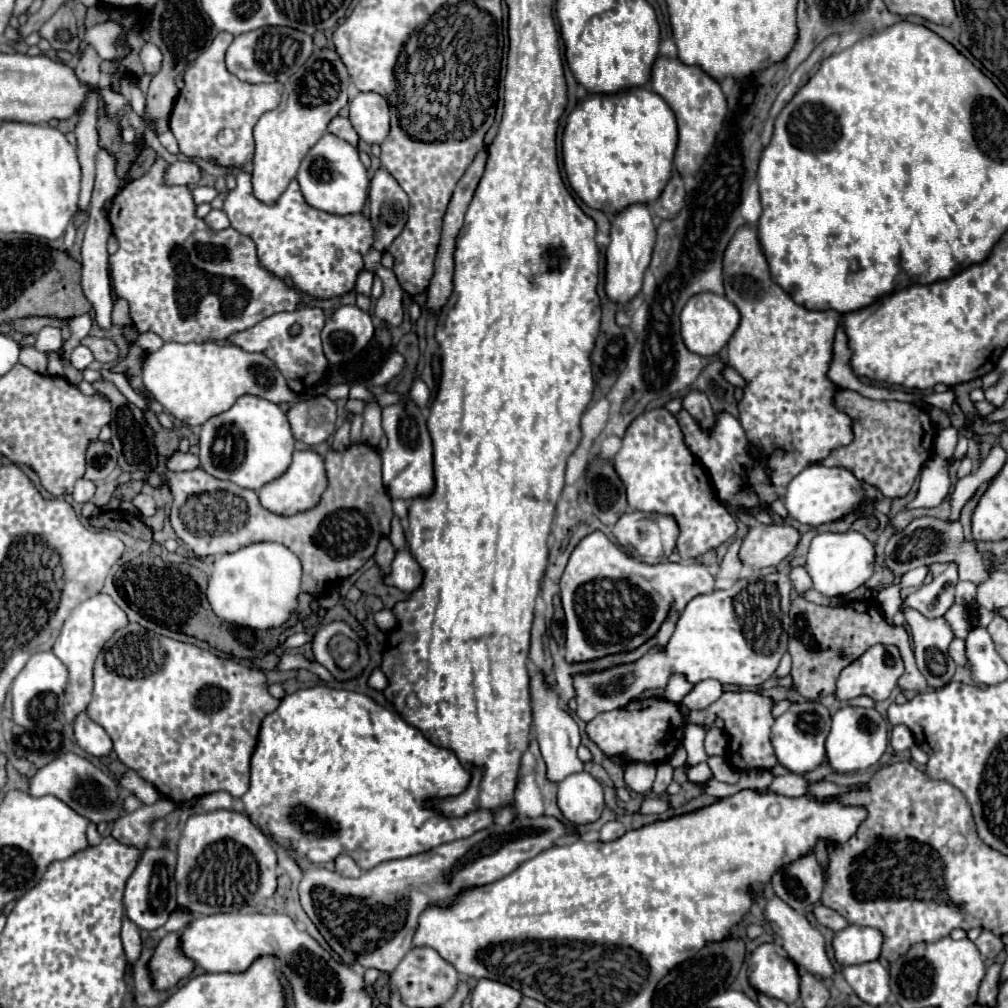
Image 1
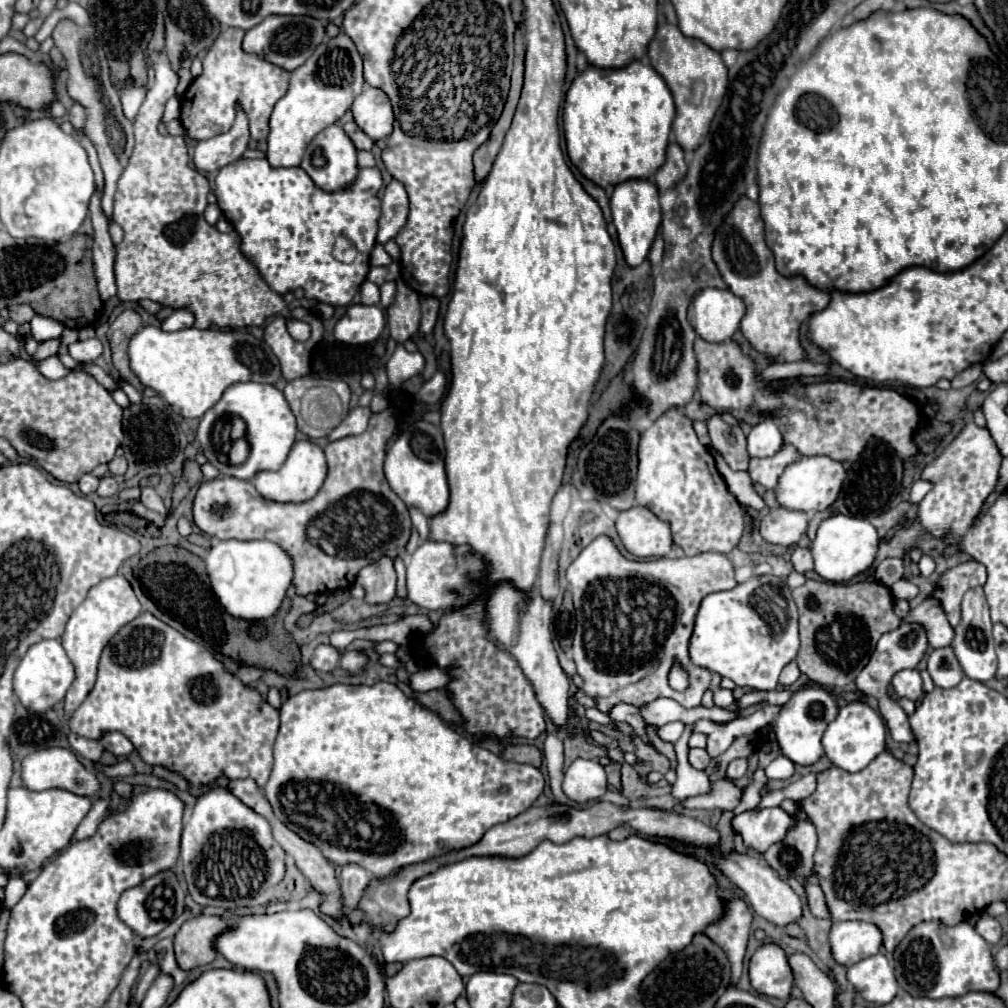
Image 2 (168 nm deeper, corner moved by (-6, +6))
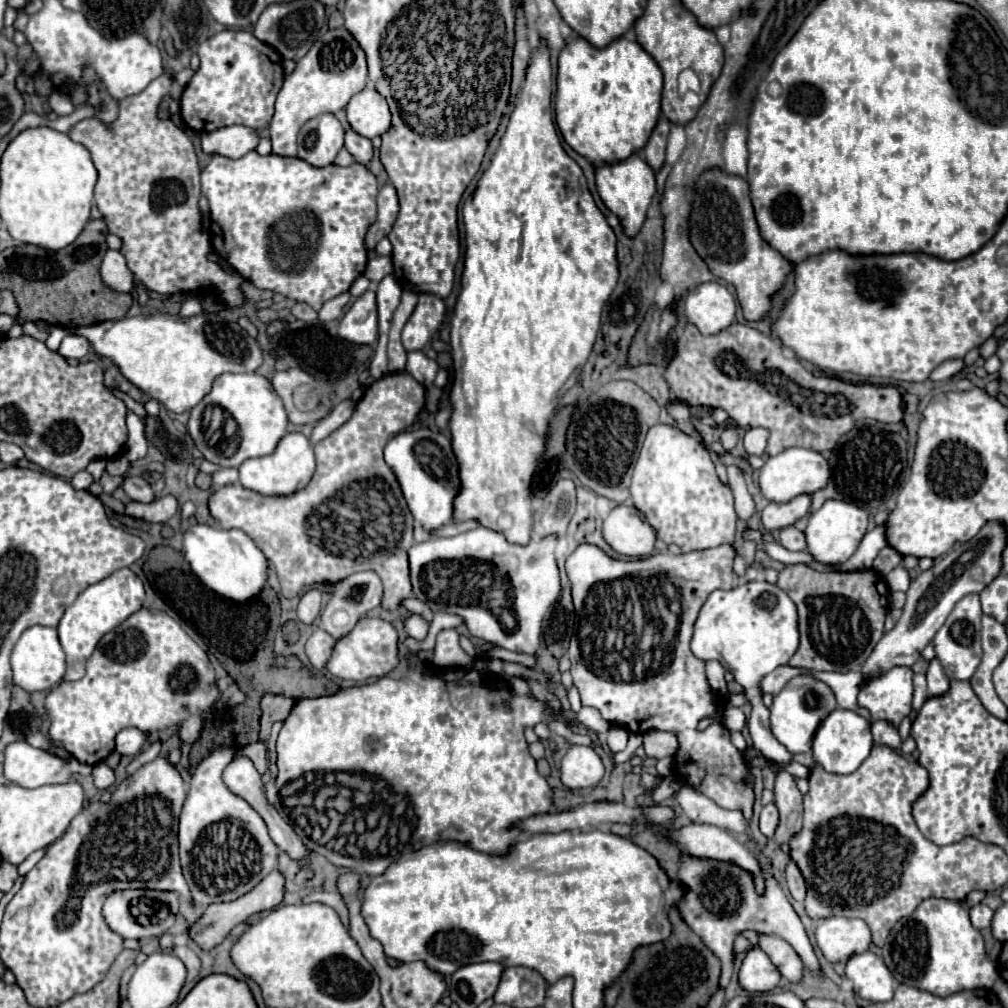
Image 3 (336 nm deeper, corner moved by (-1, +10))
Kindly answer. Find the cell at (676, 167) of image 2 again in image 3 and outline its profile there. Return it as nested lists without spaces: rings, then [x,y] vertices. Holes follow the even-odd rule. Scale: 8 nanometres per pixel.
[[[661,115],[661,119],[659,119],[659,123],[655,125],[655,129],[653,129],[647,145],[641,149],[643,159],[645,159],[655,171],[661,169],[661,165],[665,163],[665,147],[667,147],[669,127],[671,127],[669,119],[665,119],[665,117]]]

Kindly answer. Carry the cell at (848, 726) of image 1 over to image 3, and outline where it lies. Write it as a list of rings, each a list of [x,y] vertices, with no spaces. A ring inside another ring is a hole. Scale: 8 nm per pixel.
[[[835,709],[817,729],[815,737],[813,737],[813,759],[817,765],[821,765],[825,771],[829,773],[853,773],[859,769],[859,765],[869,757],[871,753],[871,723],[853,713],[853,711],[845,711],[845,709]]]

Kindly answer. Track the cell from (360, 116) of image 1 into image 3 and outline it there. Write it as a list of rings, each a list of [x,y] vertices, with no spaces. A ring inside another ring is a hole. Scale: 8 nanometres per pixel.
[[[365,87],[357,93],[345,107],[347,121],[355,133],[373,139],[383,135],[391,127],[391,113],[385,99],[375,91],[375,87]]]

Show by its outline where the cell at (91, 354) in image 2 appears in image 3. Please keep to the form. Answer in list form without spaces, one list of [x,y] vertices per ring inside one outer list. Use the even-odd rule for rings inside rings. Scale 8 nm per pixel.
[[[75,333],[67,335],[67,337],[61,341],[61,345],[59,345],[59,353],[61,353],[63,357],[67,357],[67,359],[69,359],[69,357],[81,359],[81,357],[87,355],[87,351],[89,351],[89,341],[87,341],[85,337],[75,335]]]

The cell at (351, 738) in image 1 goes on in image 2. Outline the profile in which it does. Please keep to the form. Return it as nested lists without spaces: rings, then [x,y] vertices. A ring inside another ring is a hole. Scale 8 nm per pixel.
[[[380,681],[372,687],[336,683],[336,685],[330,685],[324,689],[300,691],[282,703],[280,713],[282,713],[280,715],[280,731],[278,731],[278,737],[274,743],[274,769],[272,769],[268,783],[264,785],[264,795],[270,801],[276,817],[284,825],[288,825],[294,833],[298,833],[306,841],[314,843],[330,863],[334,863],[334,865],[358,863],[360,867],[368,869],[374,877],[380,877],[380,879],[386,875],[392,875],[396,869],[400,869],[404,865],[428,861],[436,855],[446,853],[448,849],[460,849],[470,843],[476,843],[484,835],[484,831],[490,829],[492,825],[504,823],[504,821],[516,817],[518,813],[526,811],[540,797],[540,793],[544,789],[544,777],[536,767],[524,765],[524,763],[514,763],[514,761],[504,761],[504,759],[496,757],[494,753],[490,753],[488,749],[474,745],[464,735],[456,733],[450,725],[446,725],[436,713],[432,713],[430,709],[424,709],[416,701],[408,699],[392,683]]]

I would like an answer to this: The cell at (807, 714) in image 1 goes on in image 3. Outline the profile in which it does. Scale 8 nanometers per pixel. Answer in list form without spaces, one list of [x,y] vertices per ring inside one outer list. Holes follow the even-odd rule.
[[[811,675],[793,677],[775,697],[769,707],[771,711],[771,731],[793,755],[811,751],[811,739],[819,727],[819,723],[837,707],[835,695],[823,681]]]

